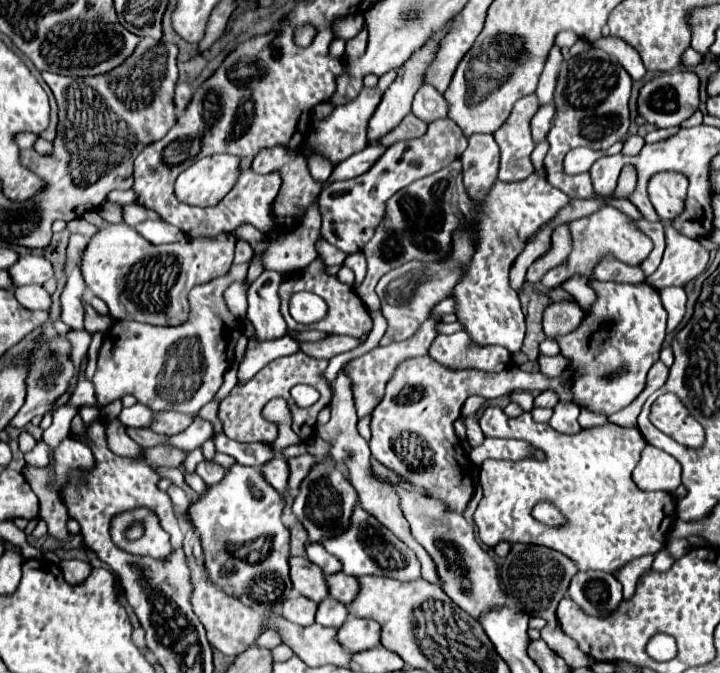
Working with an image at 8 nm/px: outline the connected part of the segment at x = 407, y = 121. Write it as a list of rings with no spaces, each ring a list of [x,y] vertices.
[[[409,113],[409,115],[401,121],[401,125],[397,125],[395,129],[391,129],[391,131],[387,133],[387,137],[381,137],[379,143],[385,145],[385,147],[389,147],[389,145],[393,145],[393,143],[397,143],[397,141],[401,141],[401,139],[419,137],[419,135],[425,133],[425,129],[427,129],[427,125],[421,123],[419,119],[415,119],[413,113]]]

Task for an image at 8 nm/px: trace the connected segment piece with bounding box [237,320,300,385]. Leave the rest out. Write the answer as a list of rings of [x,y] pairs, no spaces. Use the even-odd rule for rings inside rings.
[[[243,320],[243,333],[249,337],[249,347],[247,347],[246,356],[238,366],[239,385],[248,382],[273,359],[291,355],[300,349],[299,342],[288,335],[273,339],[273,341],[263,341],[263,343],[253,341],[251,339],[253,337],[253,325],[247,320]]]

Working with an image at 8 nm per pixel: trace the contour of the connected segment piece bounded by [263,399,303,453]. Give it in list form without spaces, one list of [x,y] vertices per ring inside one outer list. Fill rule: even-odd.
[[[273,399],[273,401],[269,401],[269,403],[265,405],[265,409],[263,409],[263,417],[265,417],[267,421],[279,425],[277,429],[279,429],[281,437],[277,437],[275,443],[271,443],[271,445],[275,447],[275,451],[281,453],[285,447],[303,441],[297,433],[293,433],[293,429],[291,428],[291,412],[287,401],[284,399]]]

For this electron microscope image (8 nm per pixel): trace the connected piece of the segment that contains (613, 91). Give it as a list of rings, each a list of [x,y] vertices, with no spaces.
[[[601,49],[585,51],[563,63],[559,73],[559,83],[555,89],[557,117],[551,127],[547,141],[551,145],[545,157],[547,181],[561,189],[571,199],[591,199],[595,195],[589,173],[580,178],[580,187],[574,186],[573,177],[563,173],[563,157],[575,147],[589,147],[595,151],[605,151],[613,143],[621,141],[631,125],[629,117],[629,97],[631,97],[631,77],[621,67],[621,63]]]

